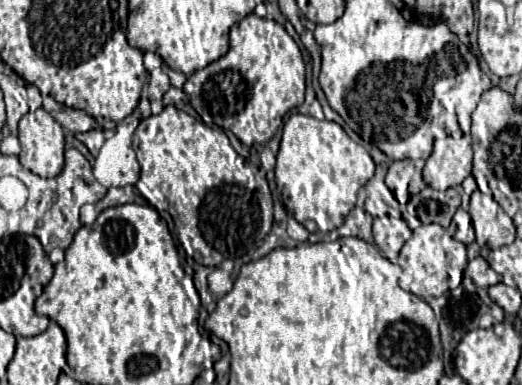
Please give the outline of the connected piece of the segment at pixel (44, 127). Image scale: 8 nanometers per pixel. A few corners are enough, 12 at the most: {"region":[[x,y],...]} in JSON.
{"region":[[44,109],[20,119],[20,163],[64,169],[64,129]]}

